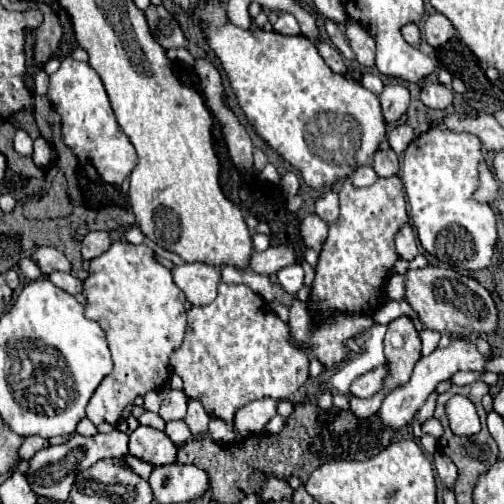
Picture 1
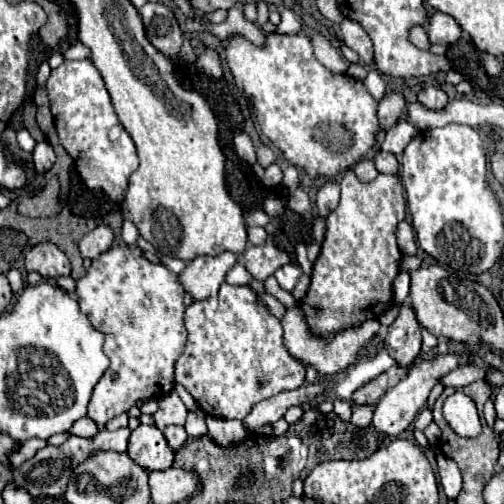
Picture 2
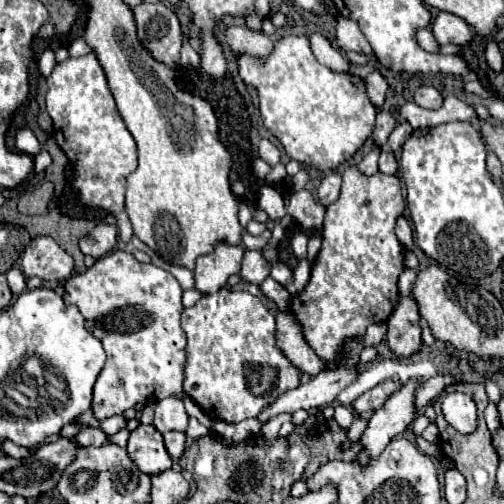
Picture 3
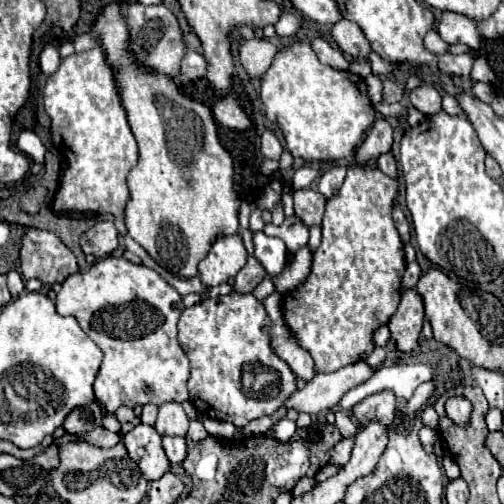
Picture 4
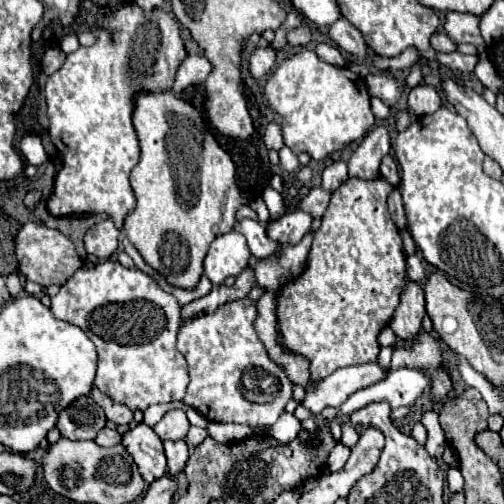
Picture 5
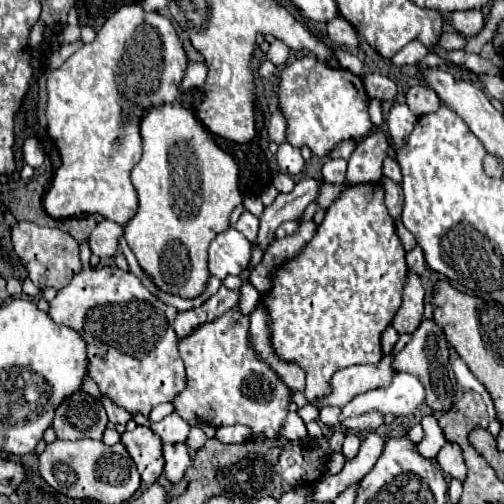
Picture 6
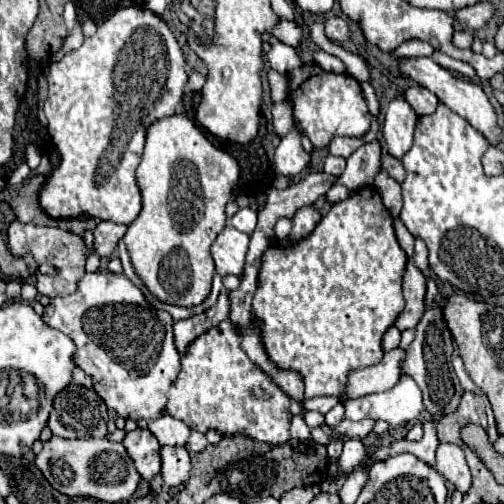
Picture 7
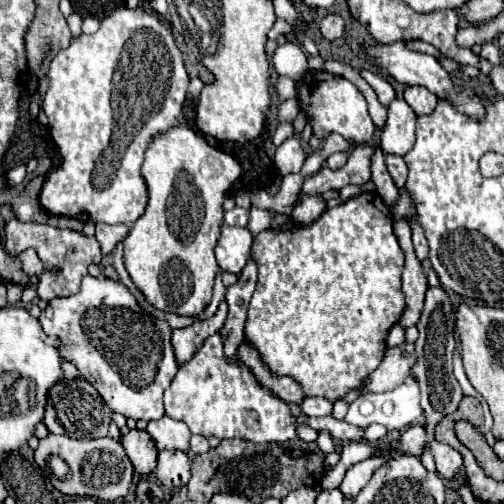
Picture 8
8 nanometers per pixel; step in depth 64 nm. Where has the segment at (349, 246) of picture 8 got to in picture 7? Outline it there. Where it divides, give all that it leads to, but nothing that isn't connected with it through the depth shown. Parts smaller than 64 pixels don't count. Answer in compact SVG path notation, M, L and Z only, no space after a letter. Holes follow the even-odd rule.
M362 188L352 192L346 200L334 204L330 208L330 212L326 216L322 216L322 220L316 224L316 228L302 240L298 242L288 242L282 246L274 246L270 244L264 250L262 262L260 262L260 272L258 272L258 288L252 300L252 318L258 322L258 330L260 330L260 338L264 344L266 354L270 356L270 360L282 368L282 370L294 370L302 376L304 386L306 386L306 396L308 398L316 398L316 396L340 396L346 388L348 382L348 374L352 370L360 370L366 366L374 366L382 360L382 336L384 332L394 324L394 320L398 318L398 314L404 308L404 298L402 298L402 276L404 276L404 268L406 268L406 254L400 248L396 234L394 234L394 226L392 226L392 218L388 216L386 208L382 206L382 200L378 196L378 192L374 188Z

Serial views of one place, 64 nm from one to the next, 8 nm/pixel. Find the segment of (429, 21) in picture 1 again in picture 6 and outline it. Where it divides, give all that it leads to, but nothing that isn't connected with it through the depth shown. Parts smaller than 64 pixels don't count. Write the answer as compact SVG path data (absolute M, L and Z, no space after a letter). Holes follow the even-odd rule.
M464 10L464 12L452 12L452 24L454 28L466 36L472 38L484 28L484 10Z

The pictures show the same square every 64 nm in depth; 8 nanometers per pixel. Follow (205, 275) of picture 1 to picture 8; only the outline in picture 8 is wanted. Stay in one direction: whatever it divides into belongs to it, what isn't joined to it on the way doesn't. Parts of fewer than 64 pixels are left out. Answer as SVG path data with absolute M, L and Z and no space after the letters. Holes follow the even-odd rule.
M224 224L216 244L218 266L226 272L238 274L250 258L250 246L252 246L252 234L248 228L236 228Z

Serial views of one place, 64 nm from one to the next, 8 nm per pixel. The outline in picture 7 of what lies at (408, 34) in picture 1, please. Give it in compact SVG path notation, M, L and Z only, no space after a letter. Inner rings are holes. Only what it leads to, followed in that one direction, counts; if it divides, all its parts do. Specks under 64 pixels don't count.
M460 28L454 32L454 46L458 46L458 48L470 48L472 42L474 42L472 32L468 32L468 30L460 30Z

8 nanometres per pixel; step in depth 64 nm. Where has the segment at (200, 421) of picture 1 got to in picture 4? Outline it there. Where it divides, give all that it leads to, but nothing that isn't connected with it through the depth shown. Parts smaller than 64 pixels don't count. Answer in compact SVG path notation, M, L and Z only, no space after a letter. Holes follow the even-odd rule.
M190 422L190 430L188 430L186 438L190 438L192 442L198 442L198 440L204 440L206 436L208 436L208 432L202 426L202 422Z

